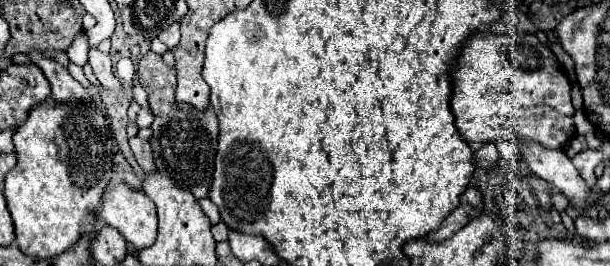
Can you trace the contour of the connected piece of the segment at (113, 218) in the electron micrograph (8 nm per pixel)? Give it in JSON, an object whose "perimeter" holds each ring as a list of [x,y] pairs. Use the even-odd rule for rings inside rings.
{"perimeter":[[[116,182],[116,184],[110,184],[104,192],[104,198],[102,198],[102,210],[100,210],[100,218],[116,228],[124,238],[126,242],[130,242],[136,250],[142,250],[142,248],[148,248],[154,240],[156,240],[156,206],[154,202],[142,192],[142,190],[136,190],[132,186],[128,186],[126,182]]]}

